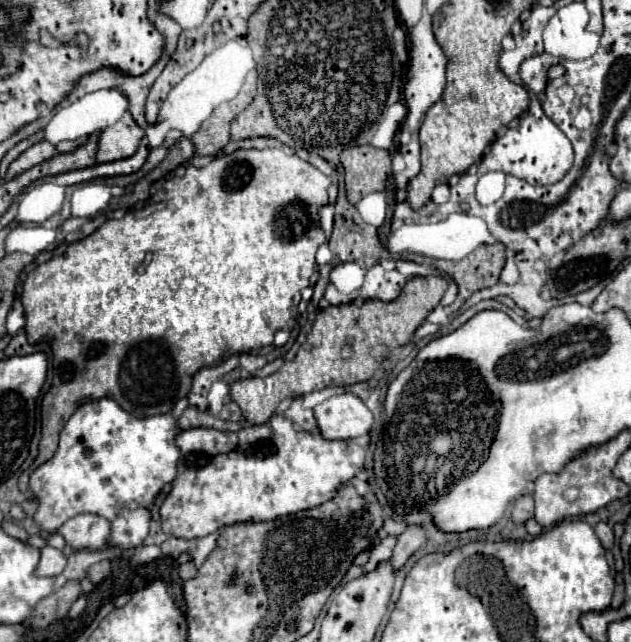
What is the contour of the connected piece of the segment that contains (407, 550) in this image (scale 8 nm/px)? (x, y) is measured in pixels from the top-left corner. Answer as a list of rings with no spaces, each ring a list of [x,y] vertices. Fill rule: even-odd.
[[[408,527],[398,537],[396,547],[392,551],[392,557],[390,557],[390,565],[394,567],[394,571],[398,571],[412,557],[412,553],[416,553],[424,543],[426,543],[424,531],[420,527]]]

